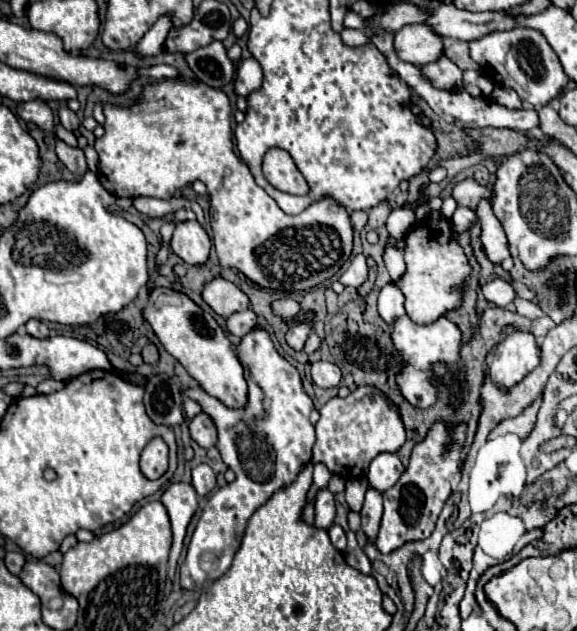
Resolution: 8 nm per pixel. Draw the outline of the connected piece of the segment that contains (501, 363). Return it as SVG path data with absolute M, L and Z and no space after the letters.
M507 325L501 329L501 341L497 343L493 355L489 357L489 377L495 385L503 385L511 389L517 385L527 373L531 373L541 363L541 349L529 331L521 331L515 325Z

